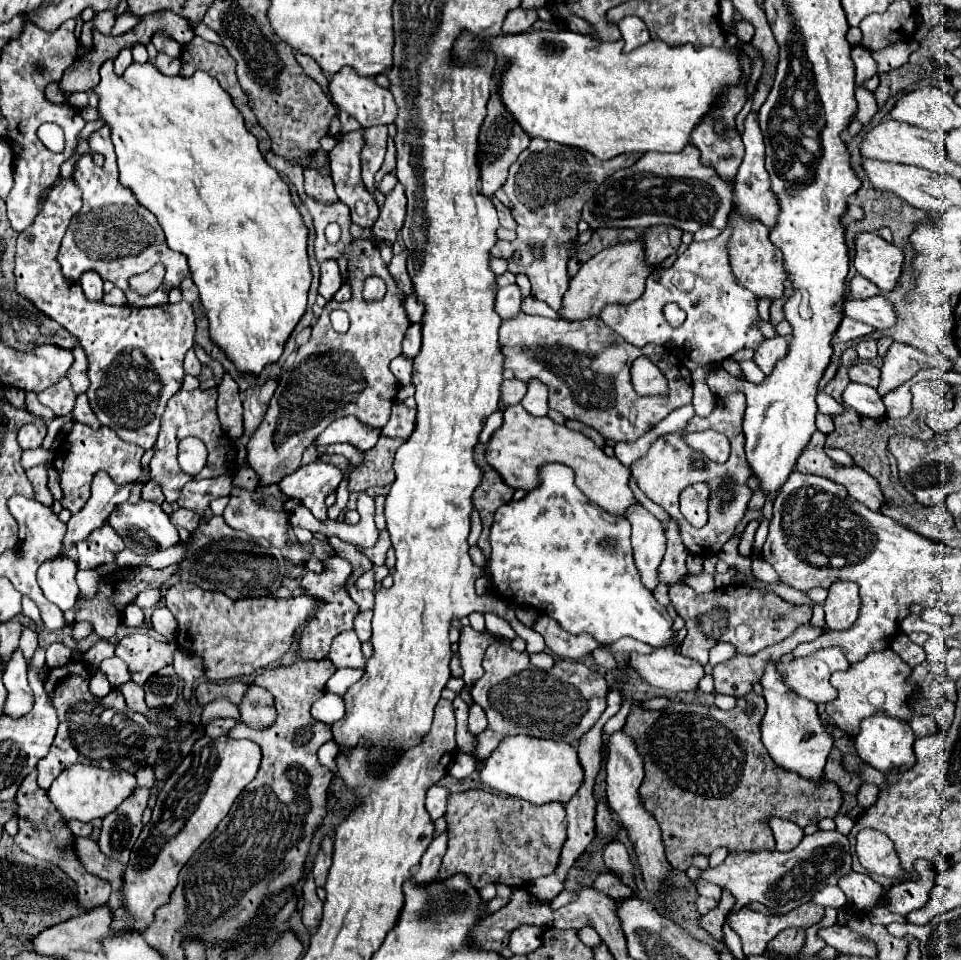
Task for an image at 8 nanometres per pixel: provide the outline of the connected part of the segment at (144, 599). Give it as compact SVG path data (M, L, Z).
M143 590L139 596L137 596L137 606L141 608L153 608L157 606L157 602L161 600L161 592L159 590Z

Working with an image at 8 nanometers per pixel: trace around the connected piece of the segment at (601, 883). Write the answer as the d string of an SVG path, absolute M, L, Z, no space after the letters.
M603 872L603 874L599 874L599 878L595 880L593 888L605 892L605 894L611 896L611 898L619 898L619 896L621 896L621 890L627 888L627 886L625 886L625 884L621 882L621 878L615 876L613 872Z

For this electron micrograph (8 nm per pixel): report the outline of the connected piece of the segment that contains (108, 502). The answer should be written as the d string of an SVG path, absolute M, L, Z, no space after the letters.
M97 472L91 483L89 502L67 522L67 534L63 536L63 550L59 550L59 556L67 556L71 546L79 544L95 528L103 526L103 522L115 510L117 502L123 504L129 498L131 488L133 484L117 486L105 472Z

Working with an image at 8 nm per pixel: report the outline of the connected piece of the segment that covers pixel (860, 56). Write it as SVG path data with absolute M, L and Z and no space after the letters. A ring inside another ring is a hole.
M861 45L852 47L851 56L853 56L853 62L857 66L857 78L855 78L855 82L857 82L857 86L861 86L867 78L875 76L877 68L875 68L875 62L869 56L867 49Z

